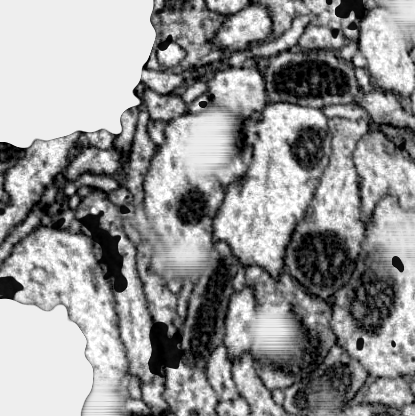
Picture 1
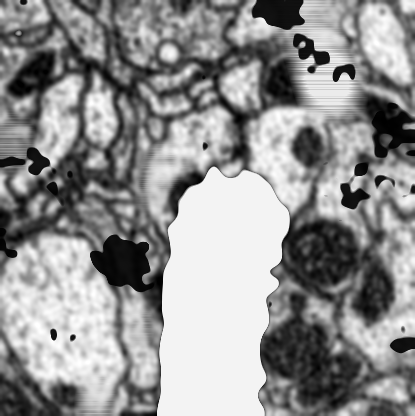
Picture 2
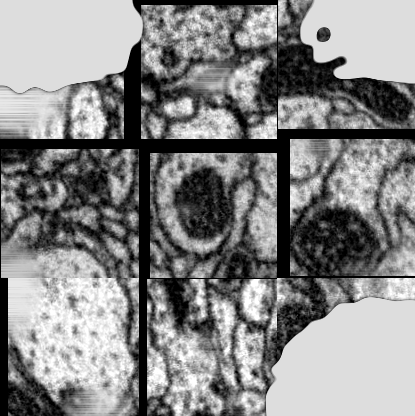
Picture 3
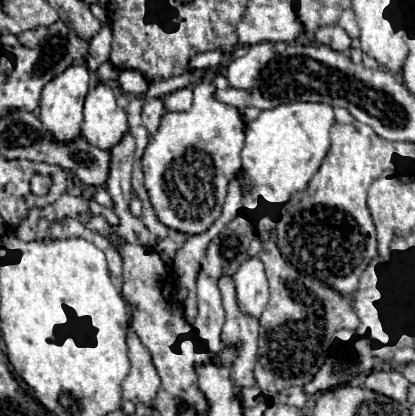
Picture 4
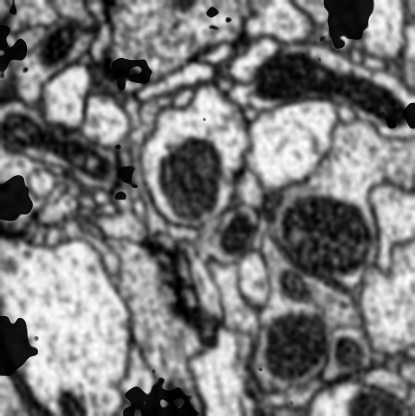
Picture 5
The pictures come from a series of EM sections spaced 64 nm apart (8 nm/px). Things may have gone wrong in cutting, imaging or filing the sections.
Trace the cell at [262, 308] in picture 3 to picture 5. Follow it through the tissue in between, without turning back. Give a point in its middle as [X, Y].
[253, 271]

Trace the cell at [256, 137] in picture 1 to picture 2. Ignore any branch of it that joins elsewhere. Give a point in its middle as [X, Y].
[287, 144]

